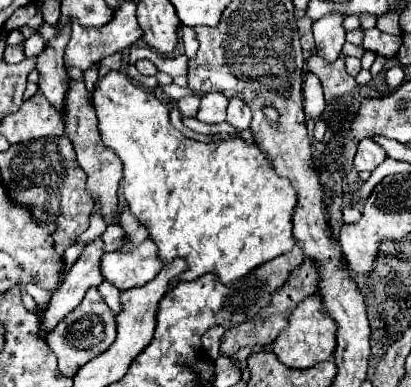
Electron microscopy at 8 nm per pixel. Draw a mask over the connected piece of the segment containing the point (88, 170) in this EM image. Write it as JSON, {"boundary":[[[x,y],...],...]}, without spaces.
{"boundary":[[[69,78],[69,94],[65,96],[65,134],[73,142],[77,152],[77,162],[81,164],[83,172],[87,174],[87,192],[101,202],[101,214],[107,222],[117,222],[117,188],[119,180],[123,178],[123,166],[113,150],[105,148],[101,142],[101,134],[97,130],[97,116],[91,104],[91,96],[83,84],[83,80]]]}

